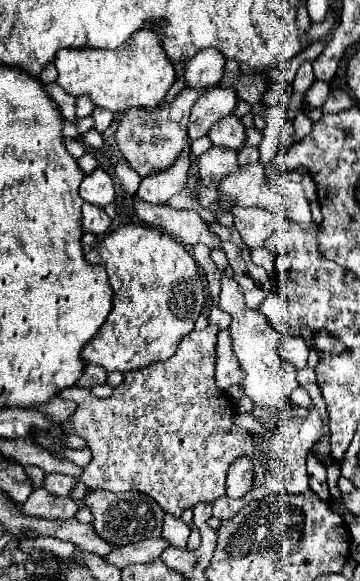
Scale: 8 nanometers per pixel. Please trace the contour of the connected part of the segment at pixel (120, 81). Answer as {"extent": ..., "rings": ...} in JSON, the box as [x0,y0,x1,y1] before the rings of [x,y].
{"extent":[53,22,175,112],"rings":[[[155,22],[151,26],[145,24],[135,34],[131,34],[119,48],[83,48],[83,50],[59,50],[53,60],[59,72],[59,86],[63,86],[69,94],[89,94],[95,106],[107,108],[111,112],[123,112],[133,106],[157,106],[169,92],[175,82],[175,68],[171,60],[165,56],[161,46],[161,34],[155,30]]]}

